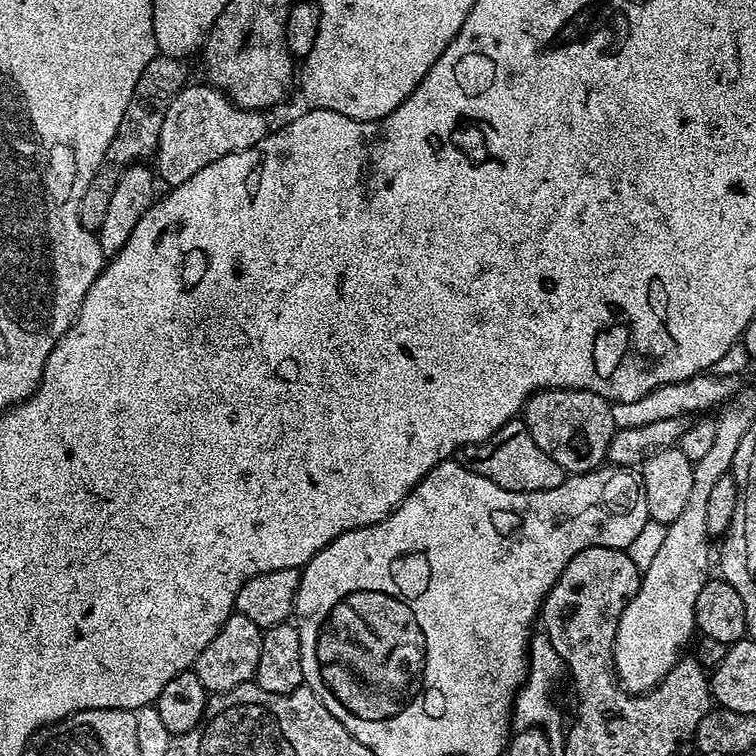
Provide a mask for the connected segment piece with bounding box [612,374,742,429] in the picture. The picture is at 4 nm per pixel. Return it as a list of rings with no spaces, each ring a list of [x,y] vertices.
[[[716,374],[691,376],[691,378],[683,380],[682,382],[670,382],[666,386],[658,386],[654,390],[650,390],[650,394],[642,394],[642,398],[638,398],[634,402],[613,403],[612,413],[614,414],[614,422],[616,423],[617,429],[641,428],[642,426],[650,426],[650,422],[666,422],[666,418],[692,418],[697,414],[711,413],[708,412],[711,408],[713,408],[713,410],[719,409],[736,395],[742,386],[742,381],[736,376],[728,377],[712,375]]]

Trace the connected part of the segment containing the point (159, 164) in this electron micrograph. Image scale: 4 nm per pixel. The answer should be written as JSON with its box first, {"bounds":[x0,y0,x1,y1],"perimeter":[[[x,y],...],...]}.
{"bounds":[154,82,270,186],"perimeter":[[[207,82],[189,83],[170,102],[166,118],[162,118],[162,134],[154,157],[159,179],[175,186],[194,178],[202,166],[210,166],[210,162],[218,162],[226,154],[250,150],[270,131],[264,116],[267,115],[263,111],[238,107],[229,96]]]}

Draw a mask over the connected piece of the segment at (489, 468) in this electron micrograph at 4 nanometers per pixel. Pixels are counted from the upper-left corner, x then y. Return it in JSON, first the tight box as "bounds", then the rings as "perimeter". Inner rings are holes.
{"bounds":[454,418,566,492],"perimeter":[[[513,418],[496,429],[484,440],[473,444],[463,444],[454,453],[454,459],[466,466],[474,474],[482,474],[494,482],[494,486],[502,486],[502,490],[515,492],[537,492],[538,490],[554,490],[562,486],[566,473],[554,458],[534,438],[530,438],[530,430],[523,419]]]}

